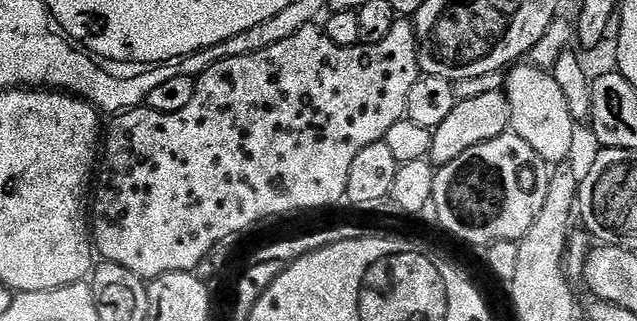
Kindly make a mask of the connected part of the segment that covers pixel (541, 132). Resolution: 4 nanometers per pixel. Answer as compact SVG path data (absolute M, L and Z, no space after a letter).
M519 62L506 73L505 95L511 111L511 128L514 135L519 136L548 165L559 166L571 152L575 144L575 128L577 122L569 114L569 102L565 102L565 94L561 94L561 86L557 86L554 75L535 67L530 62Z

